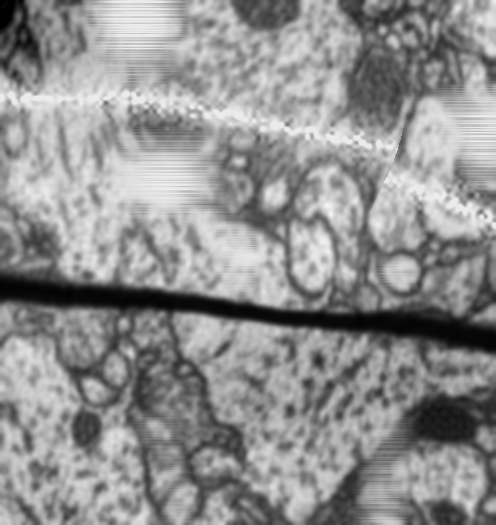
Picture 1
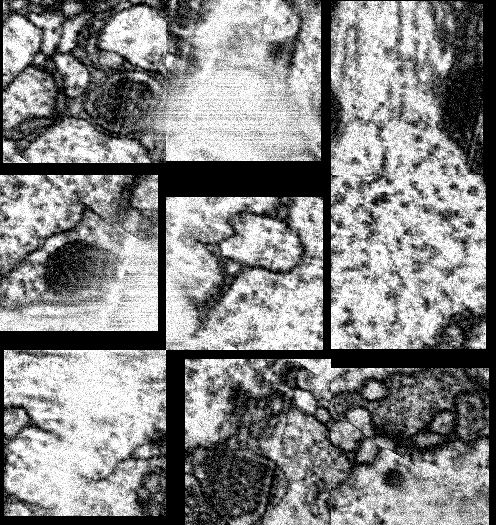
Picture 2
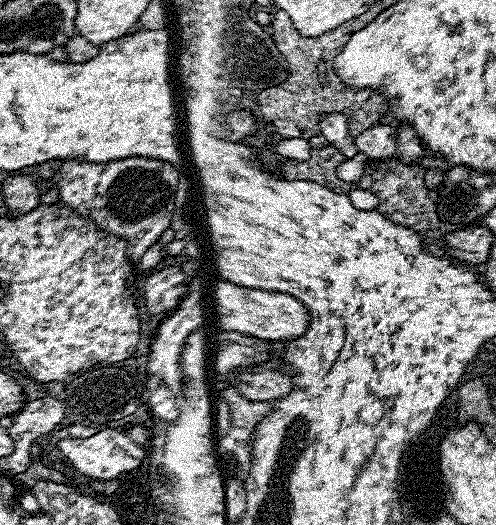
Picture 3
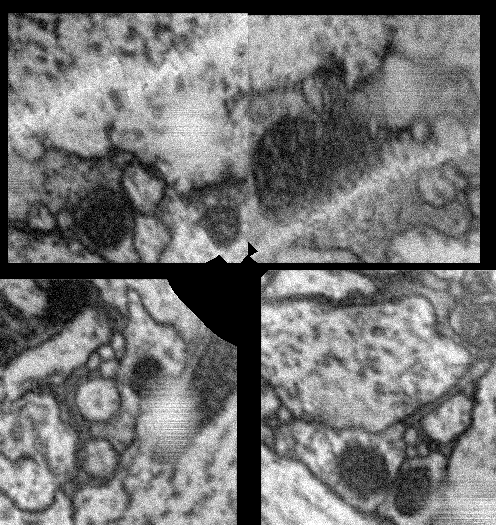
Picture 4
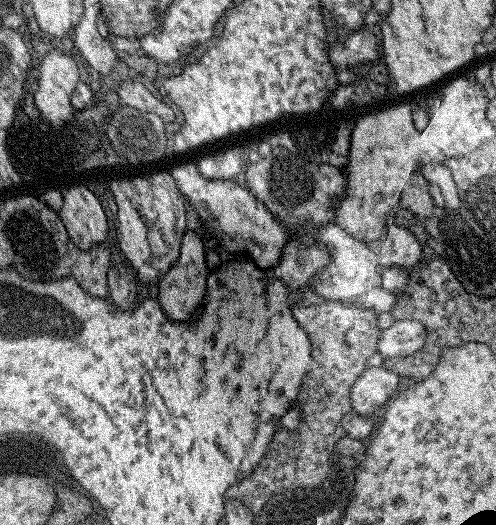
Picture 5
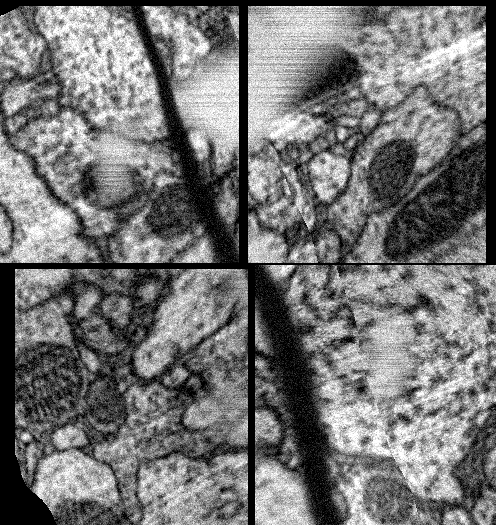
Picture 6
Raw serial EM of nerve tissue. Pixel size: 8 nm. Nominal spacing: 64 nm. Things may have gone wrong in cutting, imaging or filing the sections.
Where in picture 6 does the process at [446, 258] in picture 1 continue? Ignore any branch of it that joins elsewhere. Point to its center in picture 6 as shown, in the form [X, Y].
[370, 119]

